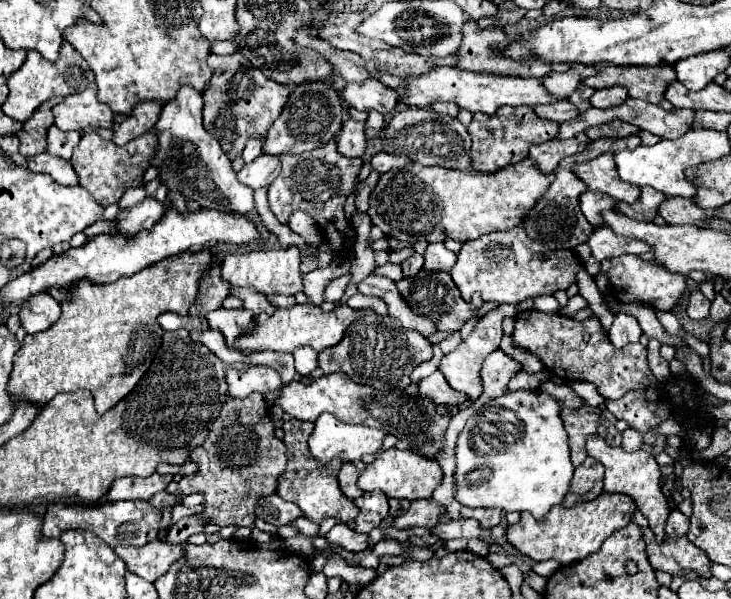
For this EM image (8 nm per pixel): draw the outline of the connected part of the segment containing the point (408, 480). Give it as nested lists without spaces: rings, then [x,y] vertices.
[[[389,447],[381,453],[377,453],[375,461],[365,465],[365,469],[359,475],[359,487],[363,491],[383,491],[387,497],[397,497],[397,499],[425,499],[431,497],[435,487],[441,483],[441,465],[437,461],[431,461],[429,457],[417,453],[417,451],[399,451],[397,447]]]

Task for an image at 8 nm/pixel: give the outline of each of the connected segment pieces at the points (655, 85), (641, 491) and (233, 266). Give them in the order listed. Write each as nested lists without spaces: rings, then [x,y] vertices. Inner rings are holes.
[[[657,65],[657,67],[603,67],[597,75],[587,77],[583,85],[593,89],[605,89],[613,85],[623,85],[629,91],[629,97],[639,97],[659,107],[669,109],[671,103],[663,97],[665,87],[677,79],[675,69],[671,65]]]
[[[593,433],[593,437],[587,439],[587,453],[597,459],[599,463],[603,463],[605,467],[605,479],[603,479],[603,489],[607,493],[625,493],[629,495],[637,509],[649,519],[649,527],[651,531],[657,535],[657,541],[663,541],[665,537],[665,521],[671,513],[671,507],[659,487],[659,477],[661,477],[661,471],[659,471],[659,465],[657,461],[653,459],[651,453],[643,451],[643,449],[637,449],[637,451],[625,451],[621,445],[619,447],[613,447],[613,445],[607,445],[605,439],[597,433]]]
[[[291,245],[289,249],[267,249],[267,251],[247,251],[247,253],[229,253],[223,259],[221,273],[223,279],[233,287],[249,287],[263,295],[295,295],[303,289],[301,285],[301,251]]]

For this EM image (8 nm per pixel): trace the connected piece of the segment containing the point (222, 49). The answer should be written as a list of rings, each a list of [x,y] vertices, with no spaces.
[[[214,41],[211,44],[211,53],[217,55],[230,55],[238,51],[239,45],[233,43],[233,41]]]

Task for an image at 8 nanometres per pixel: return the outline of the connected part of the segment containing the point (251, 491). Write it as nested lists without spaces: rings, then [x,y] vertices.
[[[251,393],[251,397],[245,399],[229,397],[223,403],[219,417],[211,423],[211,433],[203,445],[197,445],[191,451],[191,461],[195,461],[199,469],[197,473],[183,477],[179,487],[185,495],[205,495],[203,517],[219,527],[253,527],[259,499],[275,493],[277,481],[287,467],[287,449],[285,443],[275,437],[275,425],[269,417],[263,395]]]

